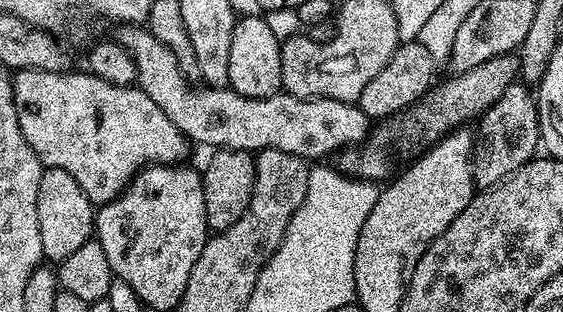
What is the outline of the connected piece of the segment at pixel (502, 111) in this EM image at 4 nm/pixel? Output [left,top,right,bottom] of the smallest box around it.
[472,84,541,188]

